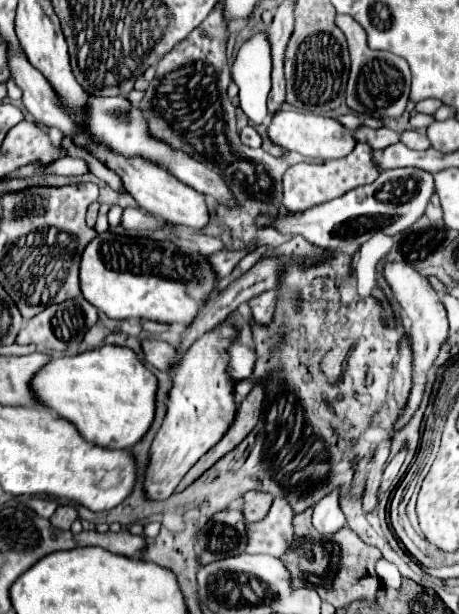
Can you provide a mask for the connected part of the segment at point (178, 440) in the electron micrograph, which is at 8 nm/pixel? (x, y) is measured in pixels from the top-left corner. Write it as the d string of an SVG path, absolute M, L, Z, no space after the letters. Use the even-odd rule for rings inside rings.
M232 323L216 327L204 333L204 337L198 339L180 359L172 381L164 423L150 445L150 461L144 471L146 499L168 499L190 467L232 427L236 417L236 403L232 397L234 379L228 375L226 367L230 361L228 351L236 343L236 335L238 329Z

